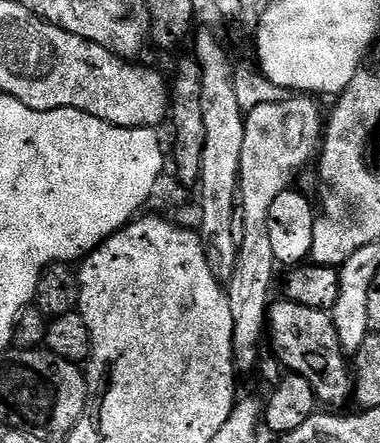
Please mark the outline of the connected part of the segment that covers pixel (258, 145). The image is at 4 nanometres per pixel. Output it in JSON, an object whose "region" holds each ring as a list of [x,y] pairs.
{"region":[[[296,94],[290,102],[268,102],[256,106],[245,113],[244,148],[240,154],[240,170],[237,195],[240,197],[240,247],[234,272],[228,279],[228,295],[234,306],[234,362],[239,373],[250,372],[258,364],[258,343],[264,340],[268,328],[268,309],[272,303],[270,296],[269,264],[272,264],[274,251],[268,234],[270,207],[280,194],[291,187],[294,175],[315,159],[324,135],[324,112],[318,109],[313,95]]]}

